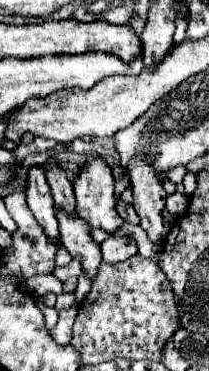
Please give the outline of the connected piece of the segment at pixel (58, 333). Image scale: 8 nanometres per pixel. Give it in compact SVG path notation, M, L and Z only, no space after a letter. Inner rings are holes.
M71 307L67 311L59 311L59 321L57 325L49 331L51 337L61 343L61 345L67 345L71 341L71 329L73 329L73 321L77 317L77 309Z

